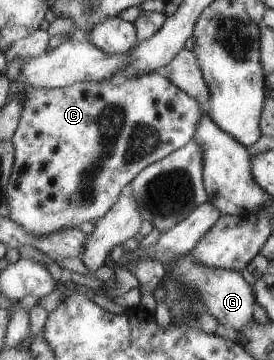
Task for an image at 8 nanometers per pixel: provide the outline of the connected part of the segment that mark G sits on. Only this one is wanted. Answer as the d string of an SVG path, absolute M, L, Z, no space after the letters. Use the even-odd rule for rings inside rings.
M189 251L187 255L183 255L179 259L173 259L171 263L167 263L165 269L169 275L173 275L177 281L181 281L181 285L193 285L193 289L197 289L197 293L201 293L205 305L209 307L213 317L220 324L241 332L255 319L255 303L258 301L256 300L254 285L249 285L241 272L203 265L201 261L197 261L193 257L193 251Z

